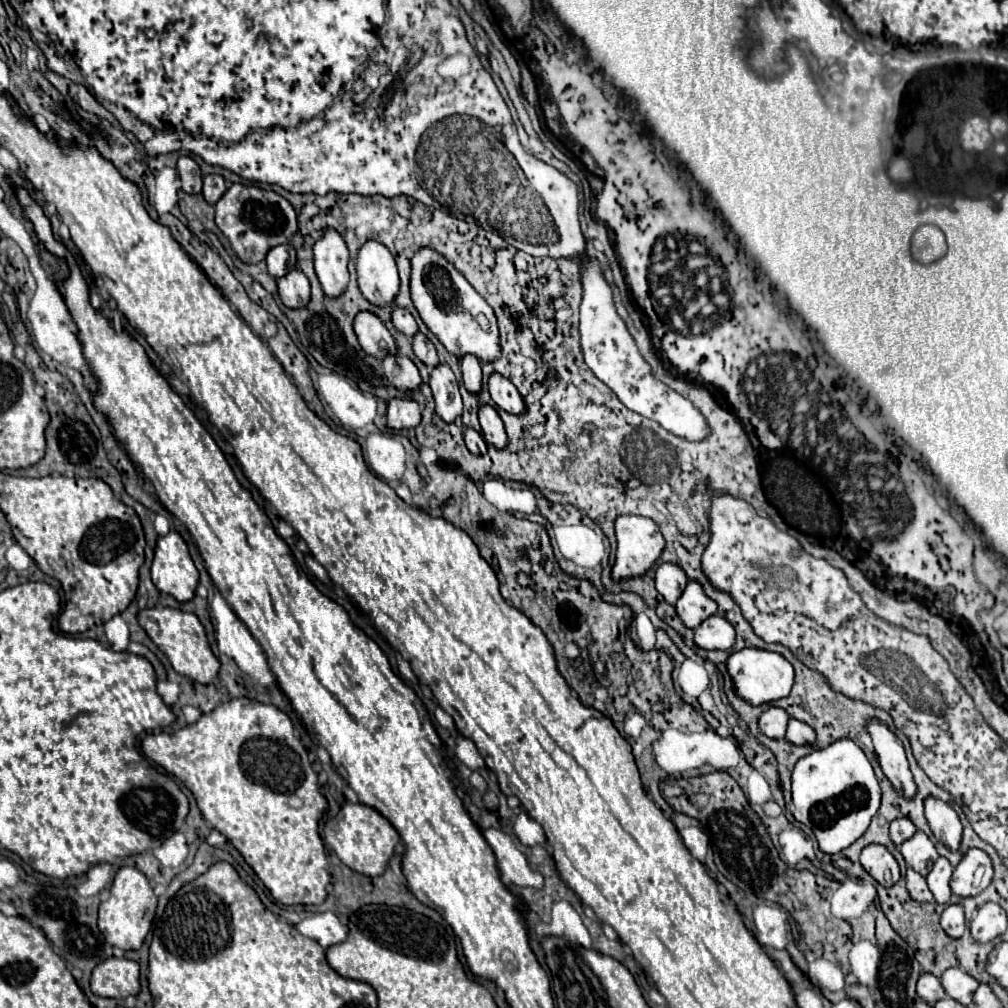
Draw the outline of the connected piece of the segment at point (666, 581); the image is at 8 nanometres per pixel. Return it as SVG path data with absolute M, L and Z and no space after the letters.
M663 562L659 564L657 572L655 572L655 584L657 590L663 594L663 598L669 604L675 604L677 598L681 596L681 592L687 586L687 574L681 566L675 566L675 562Z

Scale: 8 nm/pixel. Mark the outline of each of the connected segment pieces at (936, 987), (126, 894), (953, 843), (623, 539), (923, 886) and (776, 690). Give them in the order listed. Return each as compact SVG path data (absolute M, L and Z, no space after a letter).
M927 972L921 974L919 980L917 980L917 994L923 1000L927 1000L929 1004L933 1004L933 1002L937 1002L937 1000L947 996L947 992L941 986L941 980L937 976L933 976L933 974L927 974Z
M123 866L109 890L109 898L99 906L99 930L105 940L121 950L139 950L147 932L151 930L151 922L157 910L157 896L143 872L131 866Z
M927 796L923 802L925 808L925 818L933 830L933 834L951 850L959 848L961 842L961 820L957 812L943 800L935 796Z
M619 516L615 520L615 534L617 558L611 570L615 580L647 572L665 546L659 526L645 516Z
M907 868L907 890L911 894L913 900L917 902L931 902L931 890L927 890L927 882L925 876L921 876L919 872Z
M743 648L739 652L733 652L727 660L727 670L735 680L737 694L751 704L769 704L773 700L787 696L791 692L793 674L795 674L791 662L783 654L755 650L755 648Z

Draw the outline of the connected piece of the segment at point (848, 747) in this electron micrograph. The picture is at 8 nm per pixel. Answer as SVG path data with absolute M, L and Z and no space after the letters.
M839 738L827 748L815 750L795 764L793 770L793 816L809 826L825 854L841 852L863 836L871 818L877 814L881 788L865 752L849 738Z

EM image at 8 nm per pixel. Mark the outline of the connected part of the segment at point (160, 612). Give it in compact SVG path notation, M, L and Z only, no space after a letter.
M147 608L147 610L139 612L139 624L147 630L149 638L161 648L161 652L167 654L171 666L179 674L183 674L199 684L215 682L215 674L219 674L221 662L213 654L213 650L207 642L207 636L205 636L205 628L195 614L175 610L175 608Z

